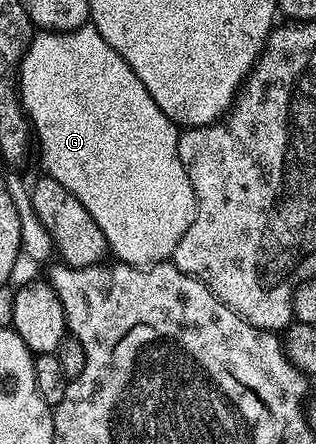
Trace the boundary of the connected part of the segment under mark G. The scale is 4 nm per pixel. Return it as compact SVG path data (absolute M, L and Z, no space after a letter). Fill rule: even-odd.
M88 23L82 25L80 29L74 29L68 33L36 32L31 38L30 47L23 55L23 62L19 64L19 96L23 99L23 108L27 110L34 132L37 134L37 157L43 160L42 172L46 176L57 179L57 183L61 183L61 187L65 187L70 193L77 195L77 199L81 199L85 211L89 211L89 215L105 235L108 250L112 254L116 253L119 256L116 258L122 264L140 267L162 265L168 259L174 258L177 243L181 243L181 235L185 235L185 231L189 231L189 223L193 223L195 218L193 183L189 183L189 175L185 171L177 151L180 126L170 121L165 115L165 111L161 111L161 107L157 107L157 103L153 103L153 95L149 95L149 91L145 91L145 83L141 83L141 79L137 79L133 67L129 67L129 63L125 63L125 59L121 59L121 55L117 55L117 51L113 51L113 47L109 47L109 43L105 43L105 39L101 39L95 26Z

